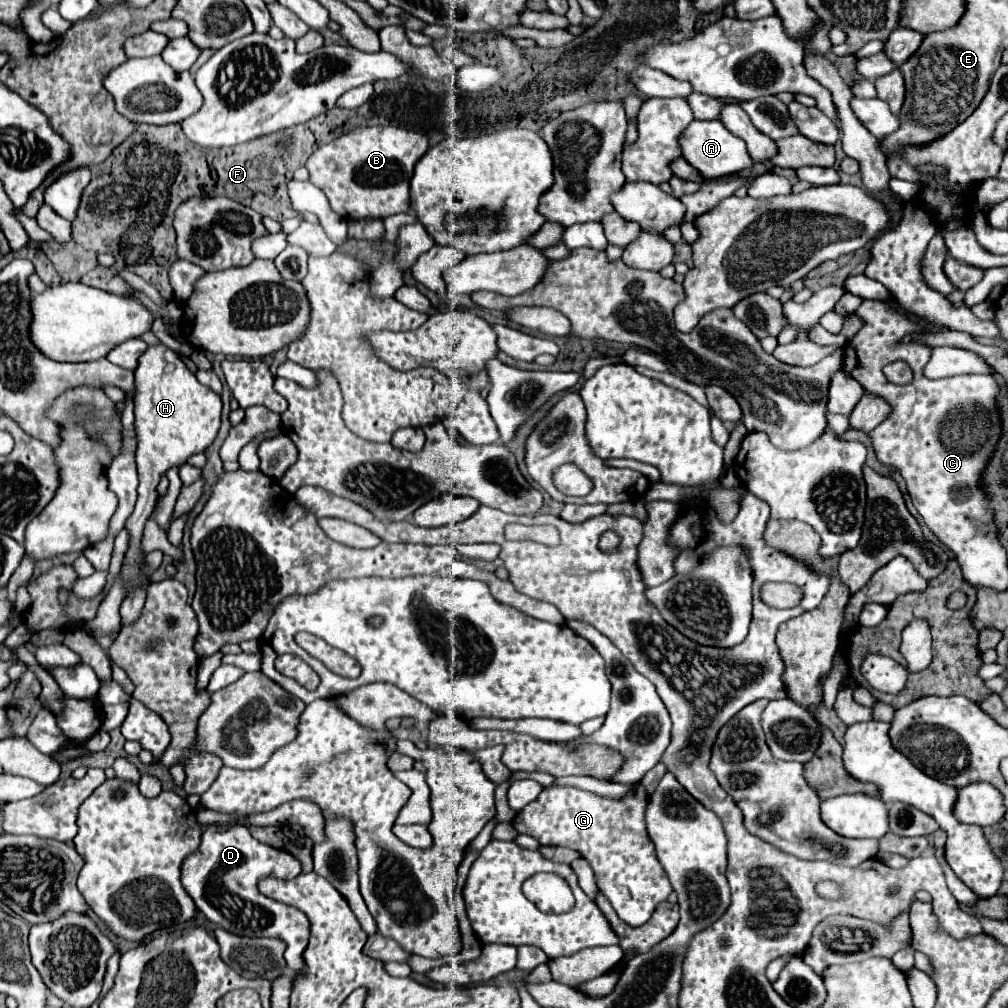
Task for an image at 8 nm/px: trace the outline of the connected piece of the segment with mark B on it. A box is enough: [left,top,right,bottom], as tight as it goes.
[307,128,429,218]

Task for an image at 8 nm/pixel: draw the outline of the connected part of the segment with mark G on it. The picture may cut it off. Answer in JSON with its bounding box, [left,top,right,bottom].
[511,786,671,926]

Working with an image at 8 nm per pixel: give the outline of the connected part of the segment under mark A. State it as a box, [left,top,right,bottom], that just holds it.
[679,120,753,180]

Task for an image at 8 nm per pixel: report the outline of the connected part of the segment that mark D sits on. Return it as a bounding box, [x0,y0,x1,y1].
[181,824,309,972]

